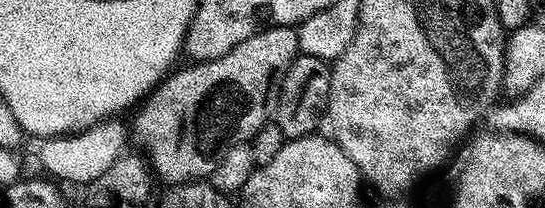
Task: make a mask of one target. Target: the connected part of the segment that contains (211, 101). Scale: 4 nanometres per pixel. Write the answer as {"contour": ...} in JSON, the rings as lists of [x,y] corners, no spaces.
{"contour":[[[268,26],[260,30],[259,33],[249,36],[249,40],[237,44],[237,48],[233,48],[225,56],[208,62],[187,64],[184,70],[176,69],[174,73],[164,78],[151,91],[142,107],[144,110],[139,114],[139,134],[143,137],[143,142],[147,145],[148,150],[155,154],[155,162],[153,158],[154,173],[158,177],[160,174],[167,184],[210,179],[213,168],[217,168],[217,164],[221,160],[221,156],[215,156],[217,144],[225,136],[227,128],[237,120],[239,110],[235,106],[241,106],[239,92],[233,98],[231,88],[239,90],[239,86],[241,86],[243,92],[251,98],[249,110],[261,110],[263,108],[261,102],[265,102],[261,96],[261,92],[265,90],[261,84],[261,80],[263,80],[261,74],[271,74],[271,102],[278,106],[279,100],[273,100],[273,94],[279,94],[279,85],[283,82],[285,72],[291,67],[291,61],[299,53],[299,31],[295,26]]]}

